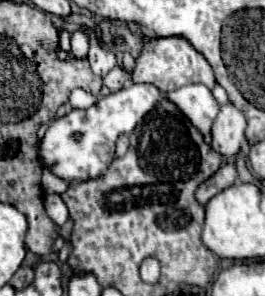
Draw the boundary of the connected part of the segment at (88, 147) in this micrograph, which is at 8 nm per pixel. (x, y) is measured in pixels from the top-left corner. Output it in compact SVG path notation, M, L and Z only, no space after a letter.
M130 84L114 94L108 94L100 98L96 104L92 104L86 110L70 110L62 118L56 118L50 128L46 130L46 136L38 142L38 158L42 168L48 168L52 174L62 178L64 182L84 182L102 176L110 162L114 160L114 144L120 134L132 134L134 126L158 104L158 98L162 98L162 92L156 86L150 84Z

